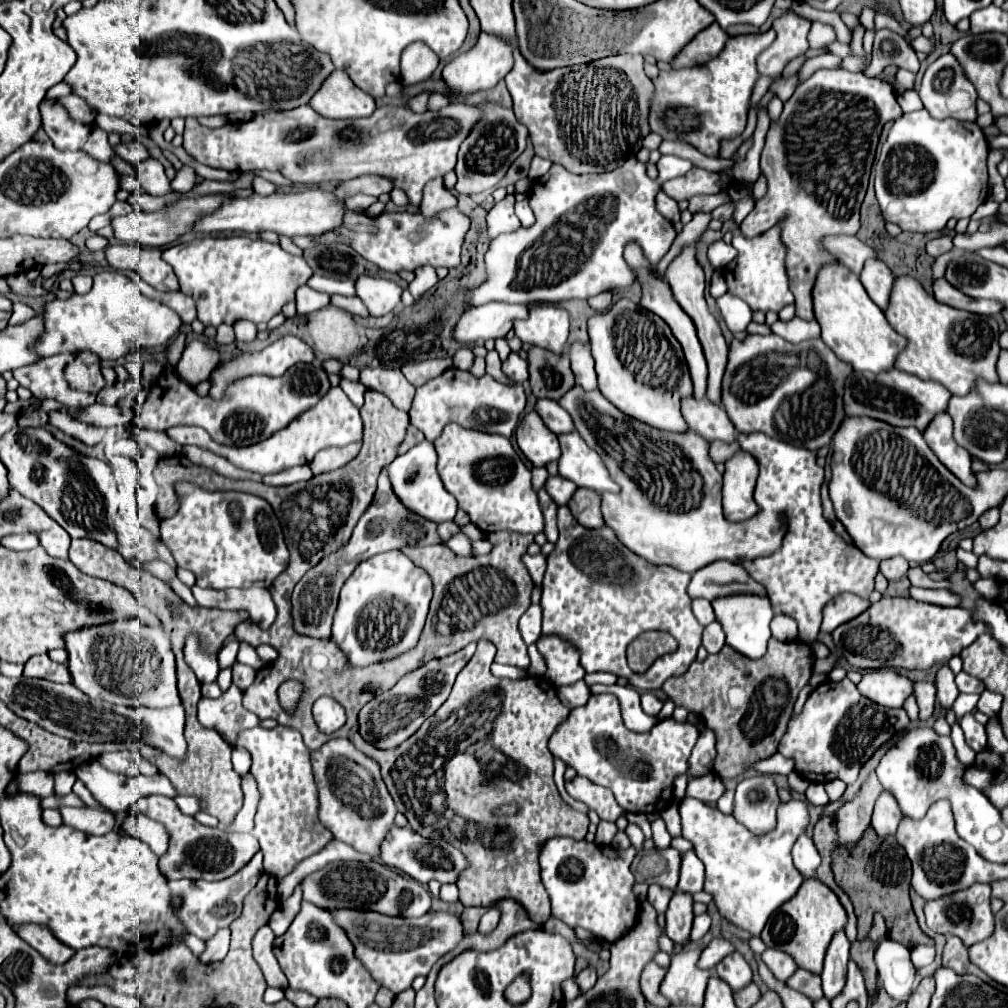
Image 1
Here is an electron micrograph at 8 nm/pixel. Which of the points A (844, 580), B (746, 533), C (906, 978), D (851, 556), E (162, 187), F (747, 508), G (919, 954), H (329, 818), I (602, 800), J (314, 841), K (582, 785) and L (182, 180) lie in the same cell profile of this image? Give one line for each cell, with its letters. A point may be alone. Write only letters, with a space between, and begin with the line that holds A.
A D
B
C
E
F
G
H
I K
J
L

